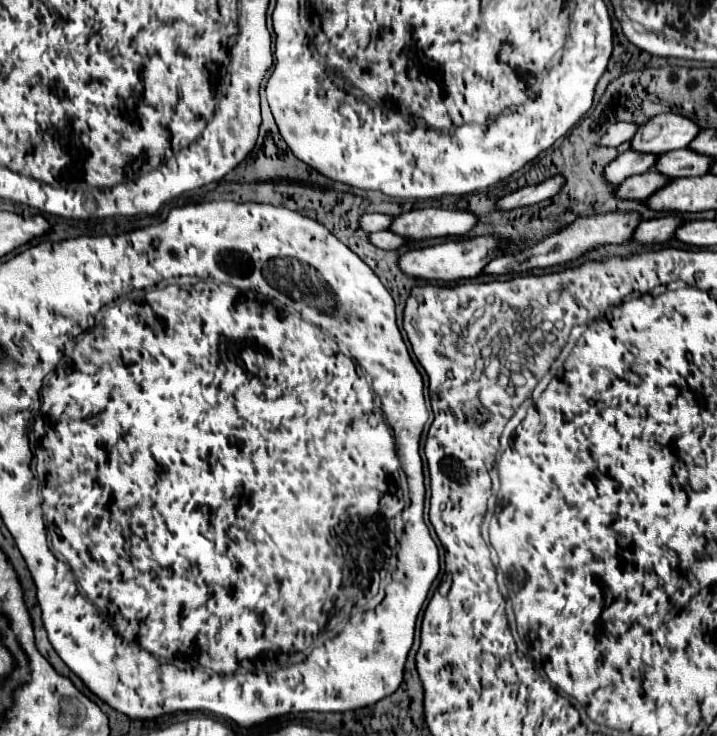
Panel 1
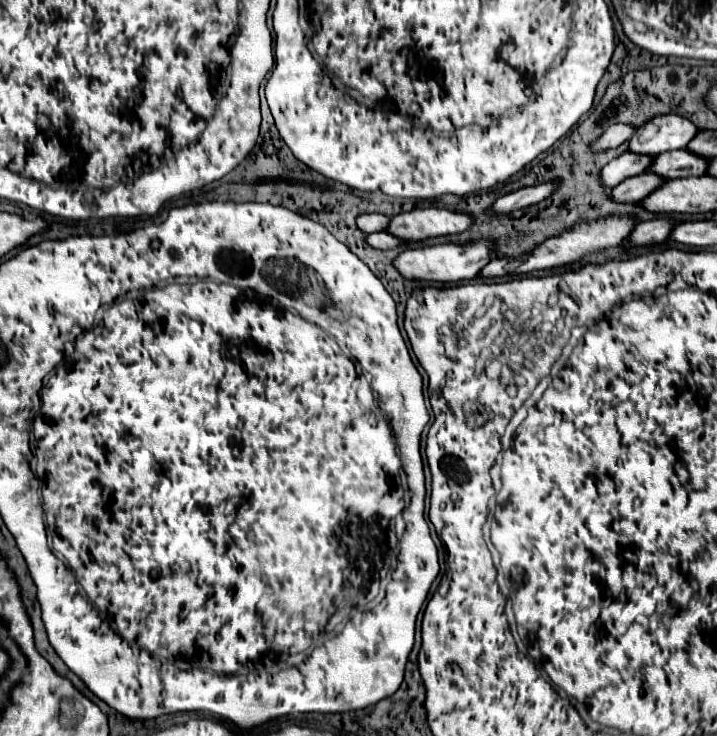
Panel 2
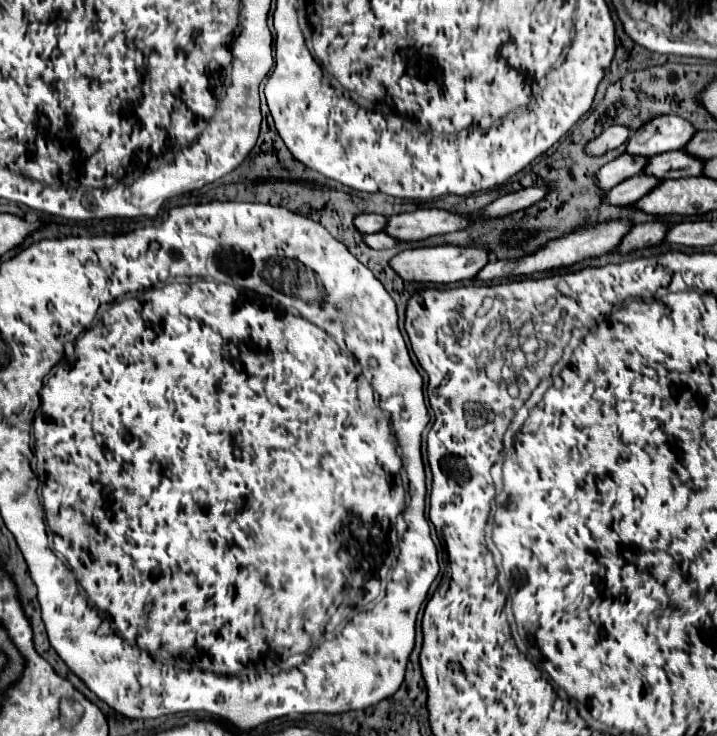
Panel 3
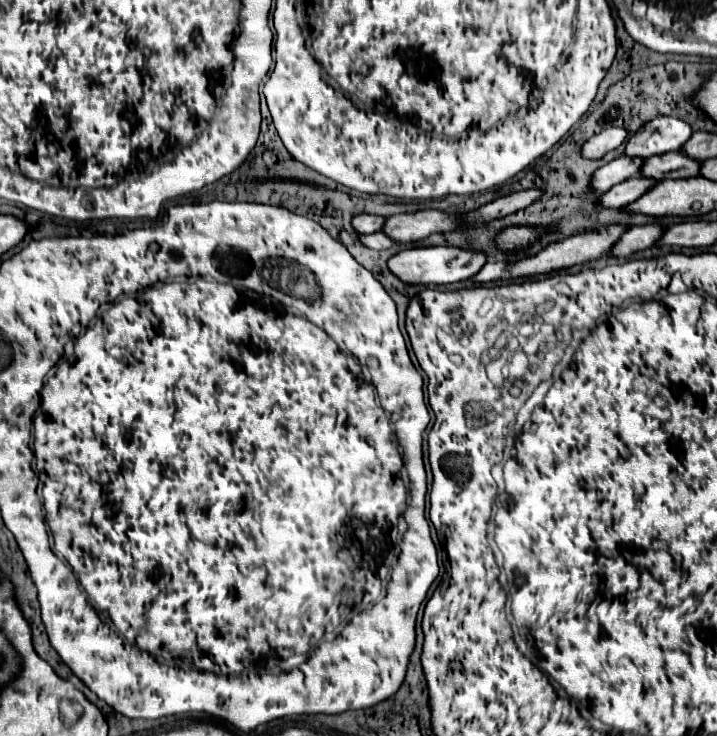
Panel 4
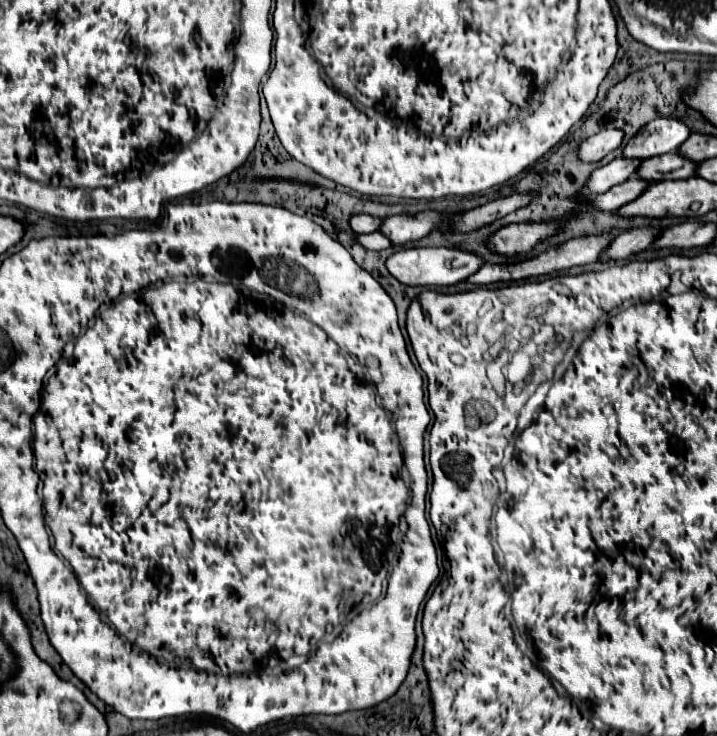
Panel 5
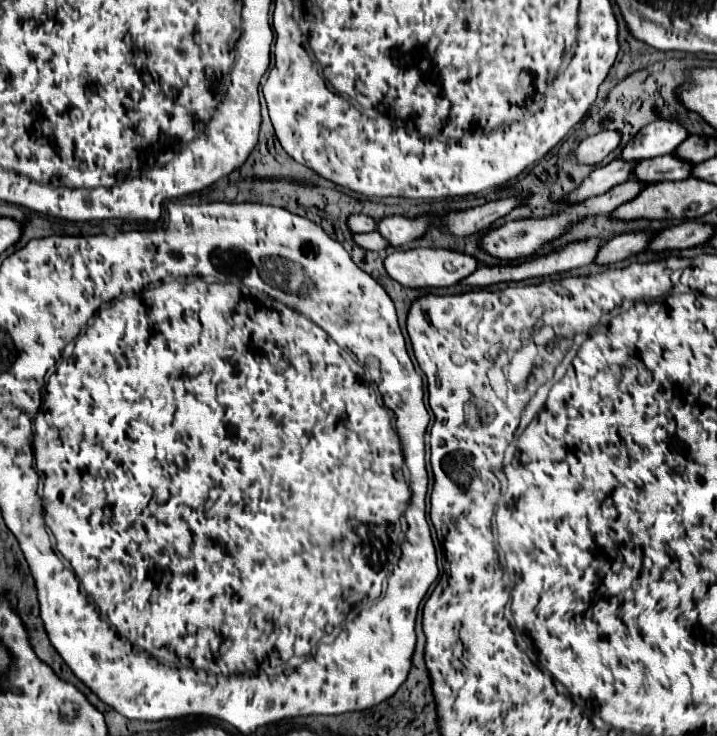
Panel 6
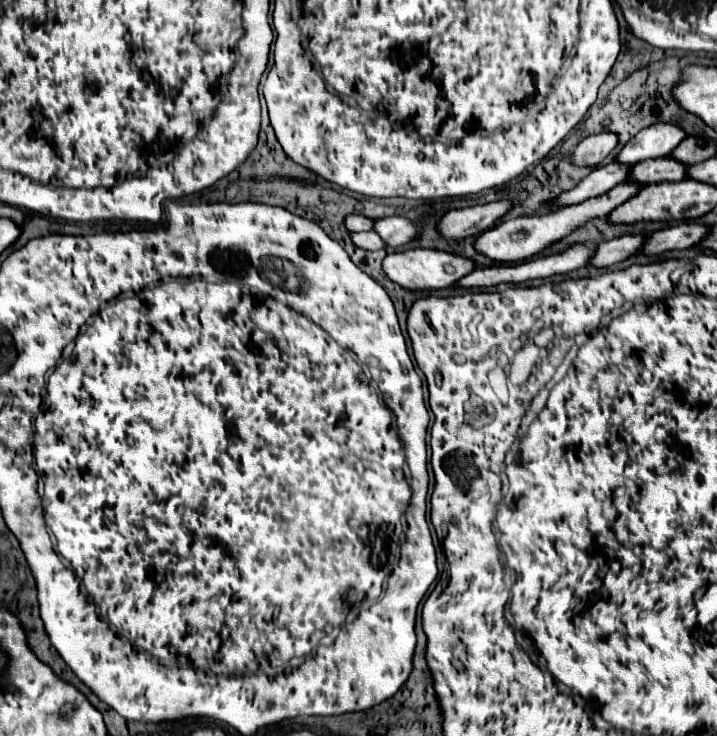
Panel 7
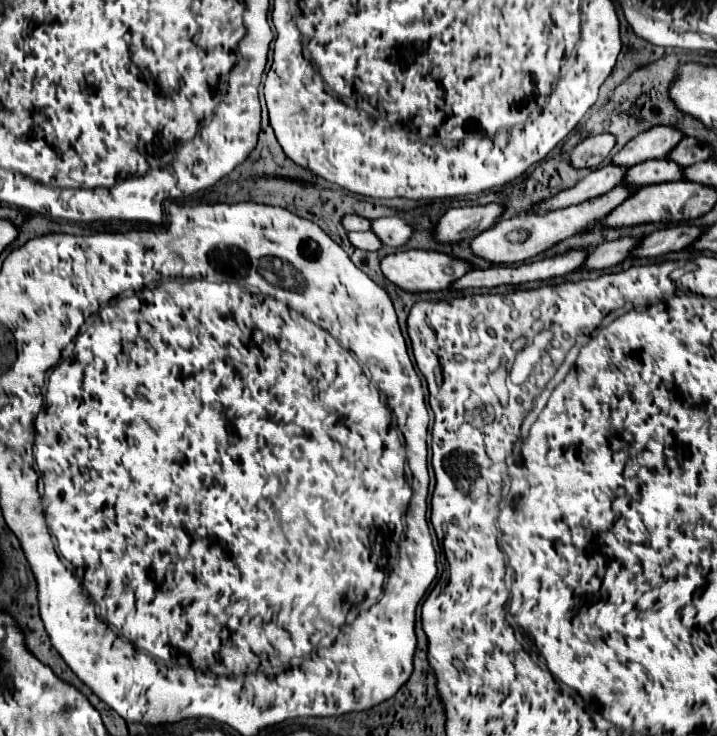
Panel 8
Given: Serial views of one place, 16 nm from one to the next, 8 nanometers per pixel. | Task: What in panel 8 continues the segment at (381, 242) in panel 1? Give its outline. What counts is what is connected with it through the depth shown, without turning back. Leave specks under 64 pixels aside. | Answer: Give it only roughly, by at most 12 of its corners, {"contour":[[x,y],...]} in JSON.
{"contour":[[350,232],[348,240],[358,250],[380,250],[372,232]]}

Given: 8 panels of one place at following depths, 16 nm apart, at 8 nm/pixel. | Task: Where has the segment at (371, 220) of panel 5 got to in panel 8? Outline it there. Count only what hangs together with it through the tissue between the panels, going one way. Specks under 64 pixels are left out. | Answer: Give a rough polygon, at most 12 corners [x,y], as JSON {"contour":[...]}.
{"contour":[[348,214],[342,226],[348,232],[370,230],[370,222],[362,216]]}

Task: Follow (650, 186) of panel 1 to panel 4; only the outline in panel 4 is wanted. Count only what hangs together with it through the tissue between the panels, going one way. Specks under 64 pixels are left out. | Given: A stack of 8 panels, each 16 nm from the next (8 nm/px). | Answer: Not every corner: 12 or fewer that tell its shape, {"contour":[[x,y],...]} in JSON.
{"contour":[[628,178],[600,194],[600,208],[620,208],[634,202],[656,180]]}

